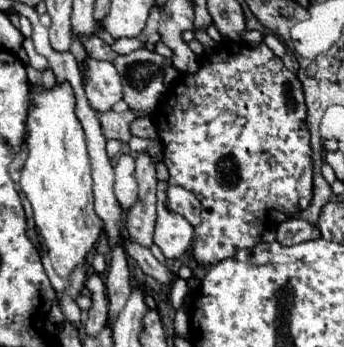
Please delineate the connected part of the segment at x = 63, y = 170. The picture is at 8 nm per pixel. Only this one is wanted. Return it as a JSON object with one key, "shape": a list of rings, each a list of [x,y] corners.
{"shape":[[[67,81],[51,89],[33,83],[29,87],[29,101],[31,107],[25,123],[29,157],[21,169],[19,185],[33,205],[35,225],[47,249],[59,259],[59,275],[67,279],[73,267],[85,263],[103,231],[103,223],[93,211],[93,179],[85,133],[75,115],[75,93]]]}

